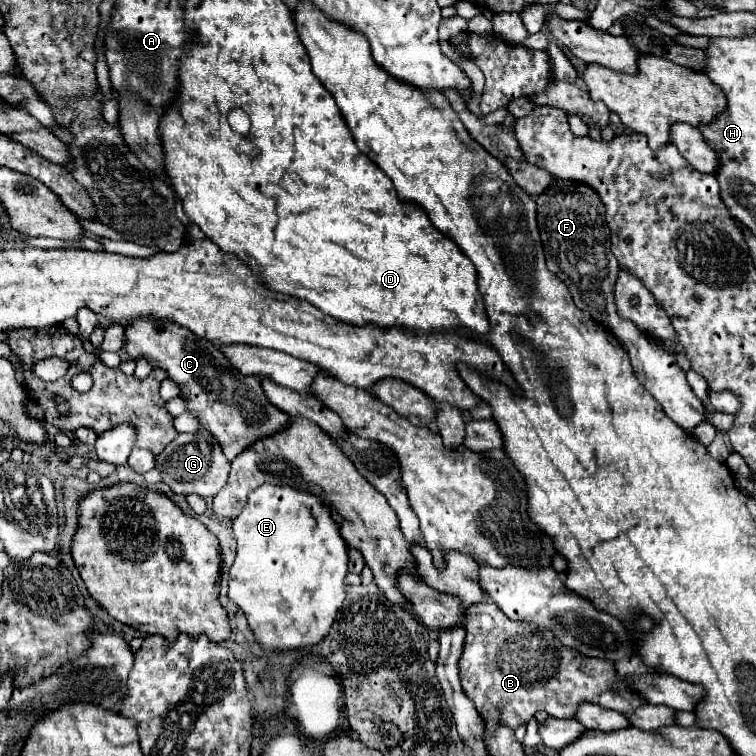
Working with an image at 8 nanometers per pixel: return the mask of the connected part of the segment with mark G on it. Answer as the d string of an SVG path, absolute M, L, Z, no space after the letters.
M198 431L192 435L178 435L160 455L156 455L156 469L162 473L162 481L174 495L196 493L206 499L214 497L228 481L230 461L224 459L222 447L208 431Z

